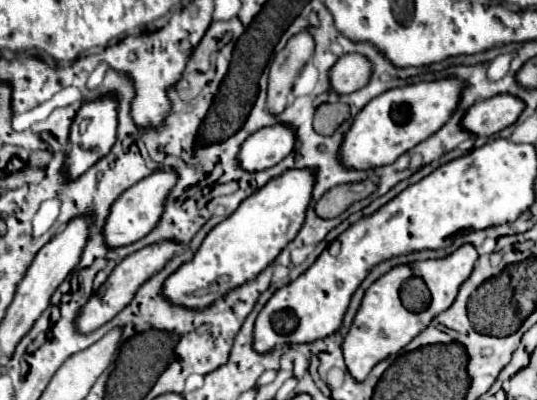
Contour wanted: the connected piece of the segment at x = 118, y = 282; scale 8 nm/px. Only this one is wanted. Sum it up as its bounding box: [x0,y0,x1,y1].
[74,240,182,334]

